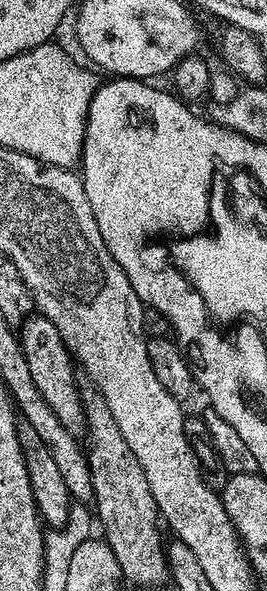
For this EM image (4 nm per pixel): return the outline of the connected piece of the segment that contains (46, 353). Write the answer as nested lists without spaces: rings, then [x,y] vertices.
[[[40,315],[30,316],[20,326],[19,340],[23,355],[27,359],[27,371],[31,371],[31,379],[35,379],[35,387],[39,387],[51,411],[55,411],[58,419],[71,431],[77,431],[77,428],[80,430],[85,424],[85,415],[81,412],[81,390],[77,377],[73,374],[75,365],[70,351],[63,343],[59,331],[55,331],[55,323]]]

